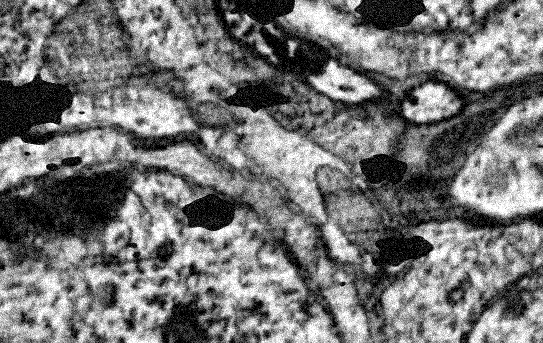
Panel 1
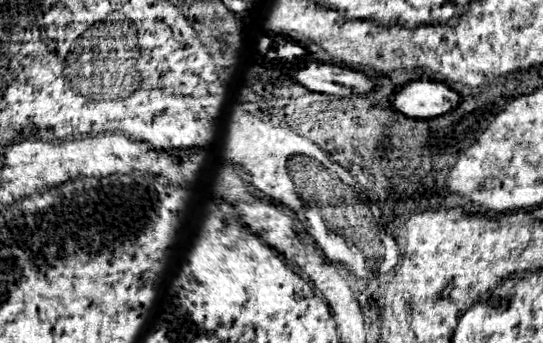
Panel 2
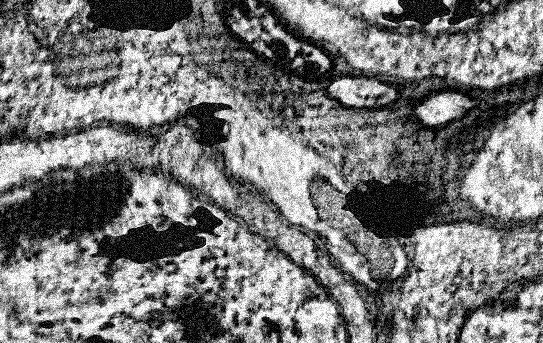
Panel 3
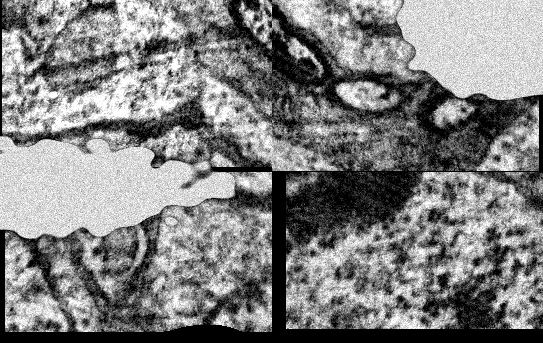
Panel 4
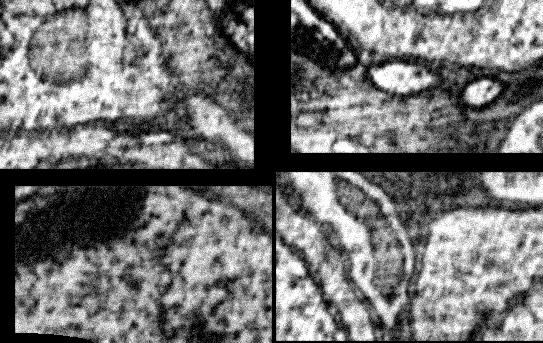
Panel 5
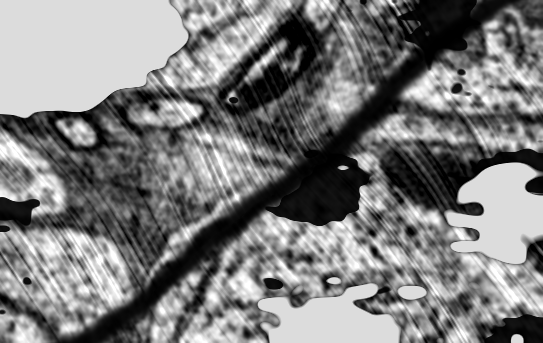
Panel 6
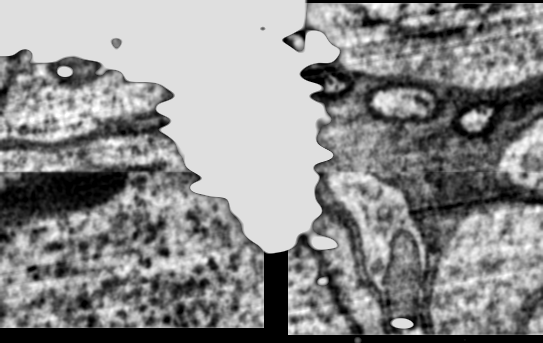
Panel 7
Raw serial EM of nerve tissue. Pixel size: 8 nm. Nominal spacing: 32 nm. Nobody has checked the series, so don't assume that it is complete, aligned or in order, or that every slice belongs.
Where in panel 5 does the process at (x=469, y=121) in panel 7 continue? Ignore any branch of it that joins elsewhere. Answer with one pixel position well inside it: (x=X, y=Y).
(x=475, y=94)

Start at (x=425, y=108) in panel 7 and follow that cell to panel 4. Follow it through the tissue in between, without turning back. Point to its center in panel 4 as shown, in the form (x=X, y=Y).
(x=364, y=95)

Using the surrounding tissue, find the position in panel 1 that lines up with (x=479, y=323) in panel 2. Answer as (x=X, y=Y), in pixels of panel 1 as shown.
(x=496, y=323)

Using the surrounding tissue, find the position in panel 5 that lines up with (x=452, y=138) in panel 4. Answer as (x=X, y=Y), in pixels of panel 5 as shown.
(x=474, y=116)

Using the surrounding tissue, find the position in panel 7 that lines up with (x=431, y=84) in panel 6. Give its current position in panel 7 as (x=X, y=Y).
(x=92, y=110)

